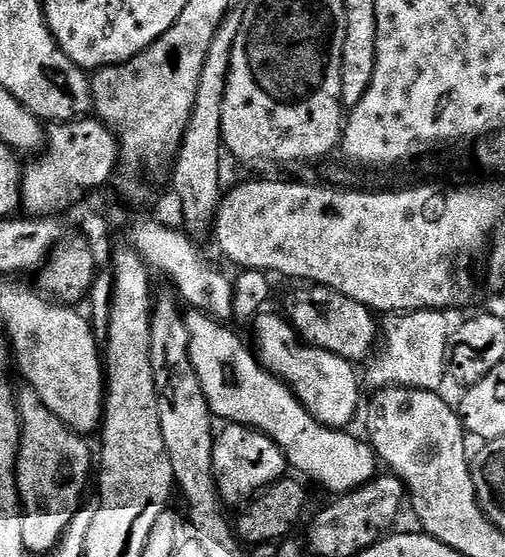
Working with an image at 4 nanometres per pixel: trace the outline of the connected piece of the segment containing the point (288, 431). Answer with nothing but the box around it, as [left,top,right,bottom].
[184,311,380,495]

